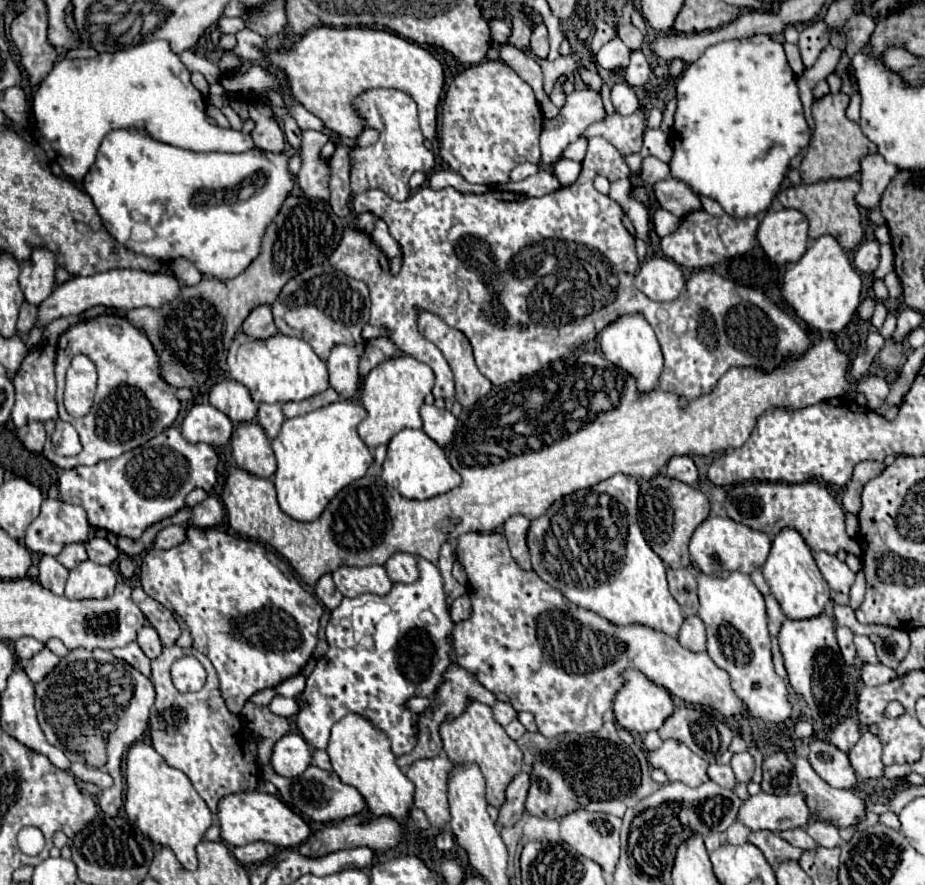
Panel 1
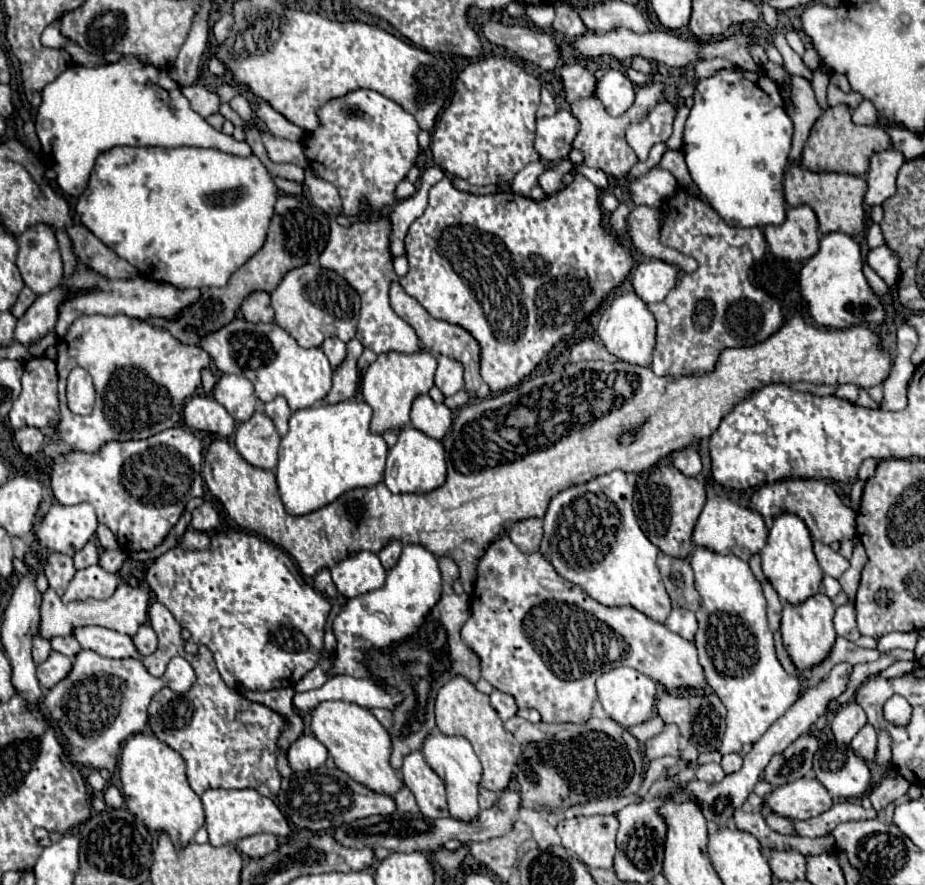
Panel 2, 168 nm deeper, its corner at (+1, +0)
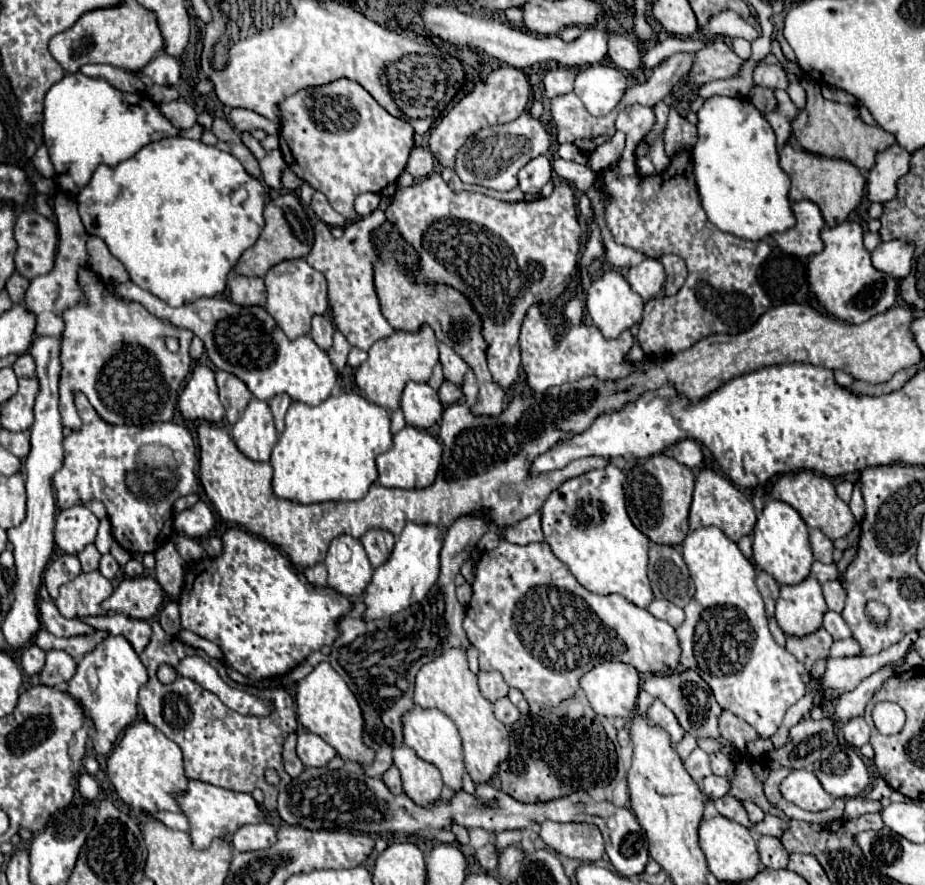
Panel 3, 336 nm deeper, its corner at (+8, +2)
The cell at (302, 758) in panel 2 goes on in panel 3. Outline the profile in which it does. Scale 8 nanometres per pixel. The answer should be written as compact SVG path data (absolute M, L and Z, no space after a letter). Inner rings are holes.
M305 731L297 737L297 755L305 767L325 767L337 755L337 751L319 735Z

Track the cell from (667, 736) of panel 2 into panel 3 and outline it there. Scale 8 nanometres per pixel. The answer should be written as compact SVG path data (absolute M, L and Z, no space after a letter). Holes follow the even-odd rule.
M659 699L653 701L651 709L647 711L647 717L653 725L659 725L663 727L669 735L671 735L671 741L673 745L677 745L681 739L683 739L683 727L679 725L675 713L671 713L671 709L667 709L667 705L663 705Z

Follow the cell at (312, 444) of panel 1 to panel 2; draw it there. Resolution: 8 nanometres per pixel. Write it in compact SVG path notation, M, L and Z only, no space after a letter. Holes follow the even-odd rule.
M356 399L300 409L290 417L288 435L280 441L276 469L278 493L290 515L308 515L350 489L382 481L388 447L380 435L370 433L370 417L372 407Z

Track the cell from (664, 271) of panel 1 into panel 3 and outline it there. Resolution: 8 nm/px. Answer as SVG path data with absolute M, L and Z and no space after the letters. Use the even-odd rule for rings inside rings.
M645 259L635 267L629 267L627 281L635 293L645 301L657 297L665 283L665 269L659 259Z

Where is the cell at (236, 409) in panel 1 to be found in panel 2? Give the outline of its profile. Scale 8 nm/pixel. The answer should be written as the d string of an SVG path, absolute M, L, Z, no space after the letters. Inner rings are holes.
M222 375L212 391L214 399L226 407L226 411L238 421L252 417L256 409L256 395L252 383L242 375Z

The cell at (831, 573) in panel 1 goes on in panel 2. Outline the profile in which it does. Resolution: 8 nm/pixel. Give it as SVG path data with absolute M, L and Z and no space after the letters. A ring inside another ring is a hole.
M814 541L814 555L816 555L822 571L834 579L840 579L842 573L848 569L848 561L840 553L832 551L828 545L824 545L820 541Z

